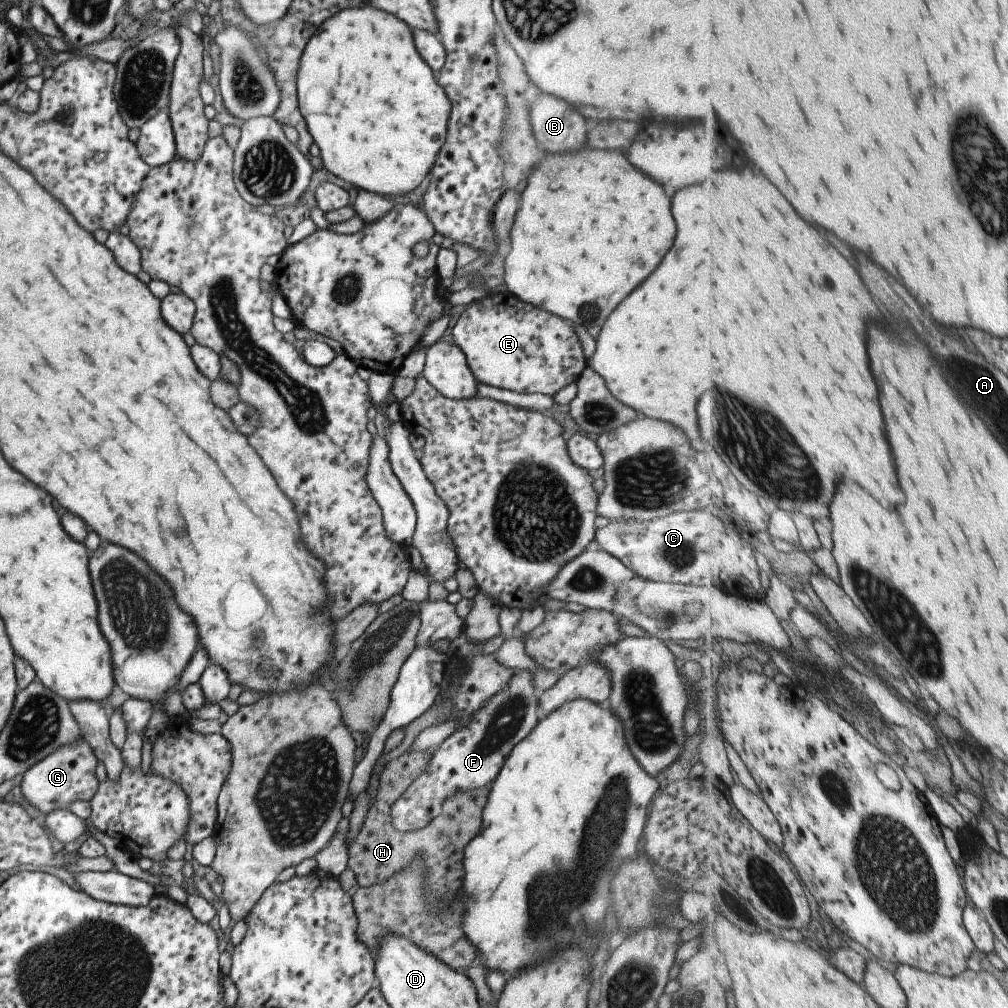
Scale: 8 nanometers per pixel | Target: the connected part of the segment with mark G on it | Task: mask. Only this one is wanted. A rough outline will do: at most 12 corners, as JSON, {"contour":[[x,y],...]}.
{"contour":[[82,736],[28,770],[20,785],[46,815],[89,802],[100,784]]}

